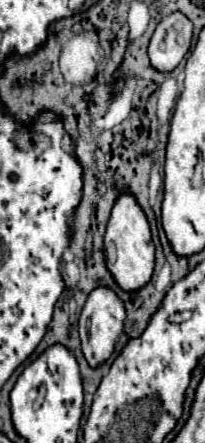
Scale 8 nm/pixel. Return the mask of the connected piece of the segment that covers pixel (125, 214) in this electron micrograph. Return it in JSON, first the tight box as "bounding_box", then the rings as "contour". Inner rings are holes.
{"bounding_box":[105,194,155,292],"contour":[[[123,194],[113,206],[113,212],[107,224],[107,234],[105,234],[107,268],[113,274],[119,288],[125,292],[139,292],[151,280],[153,266],[155,266],[153,256],[155,256],[155,248],[151,244],[147,218],[143,210],[137,206],[135,198],[131,194]]]}

